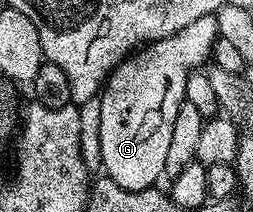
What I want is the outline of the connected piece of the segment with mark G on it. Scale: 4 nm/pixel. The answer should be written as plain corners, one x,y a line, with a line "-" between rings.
217,16
201,17
176,35
141,46
110,72
100,94
100,155
105,176
128,191
144,191
159,184
176,113
186,100
186,81
190,73
211,60
218,38

